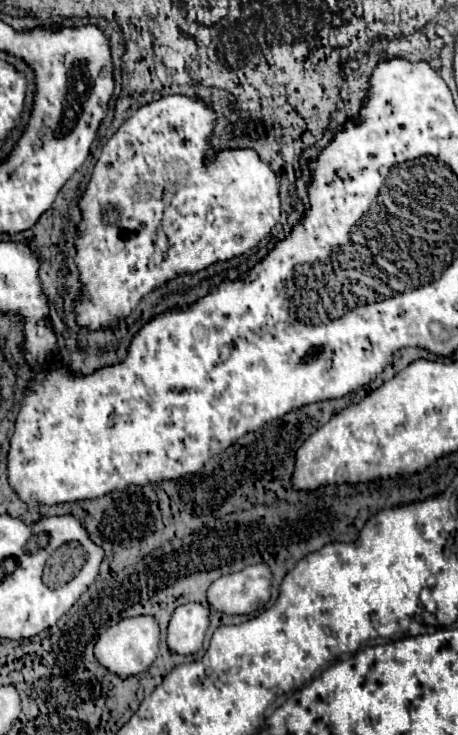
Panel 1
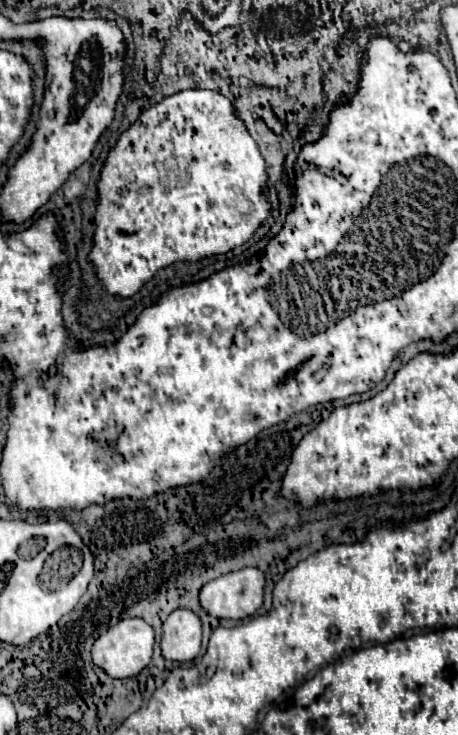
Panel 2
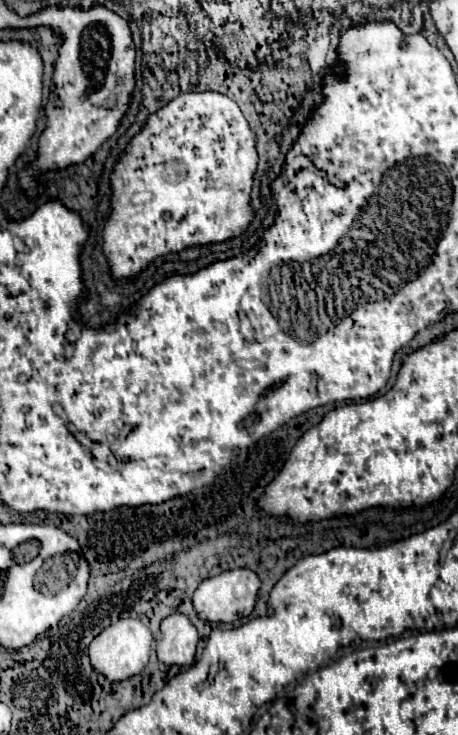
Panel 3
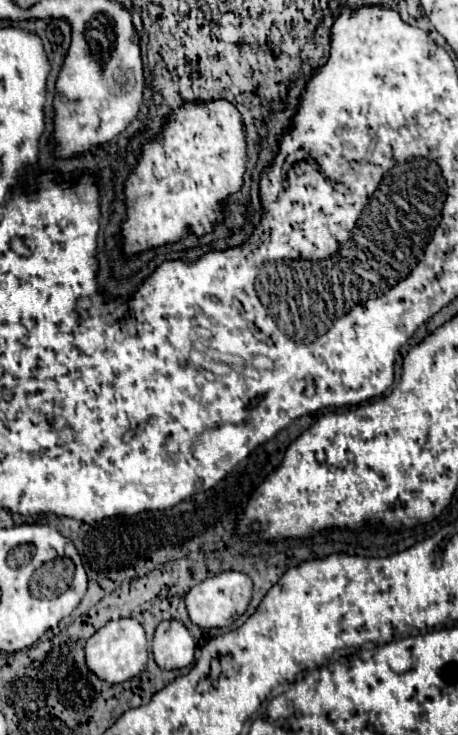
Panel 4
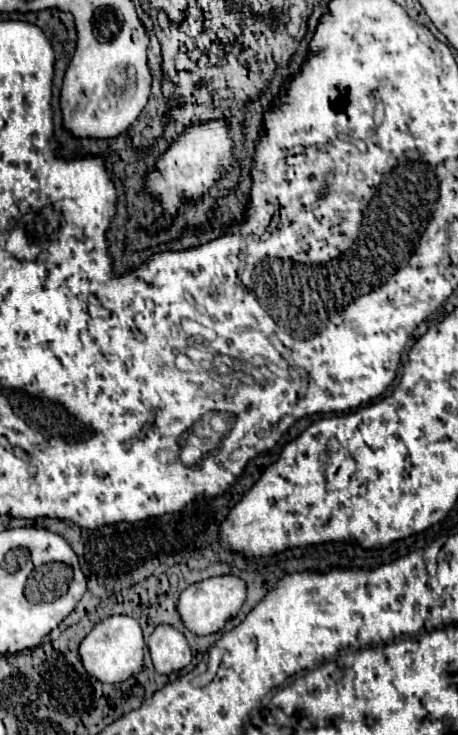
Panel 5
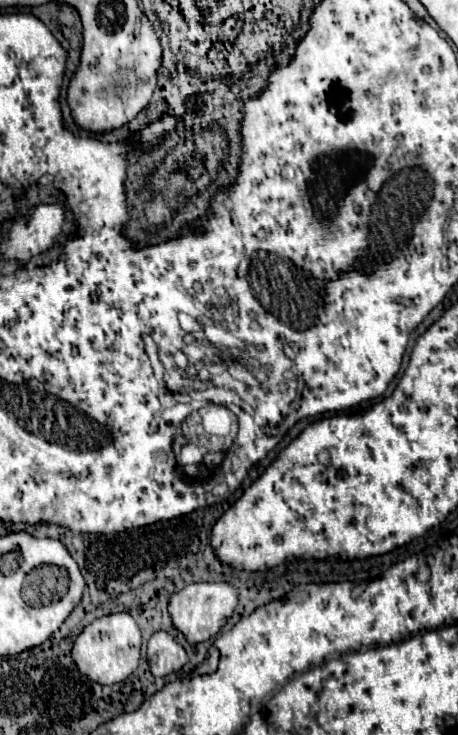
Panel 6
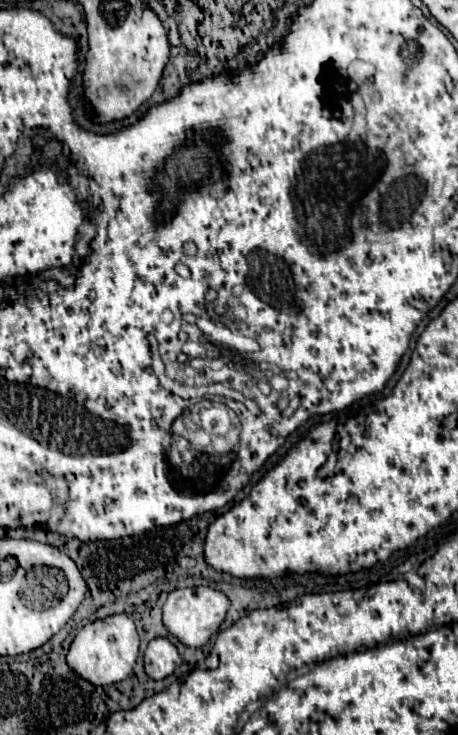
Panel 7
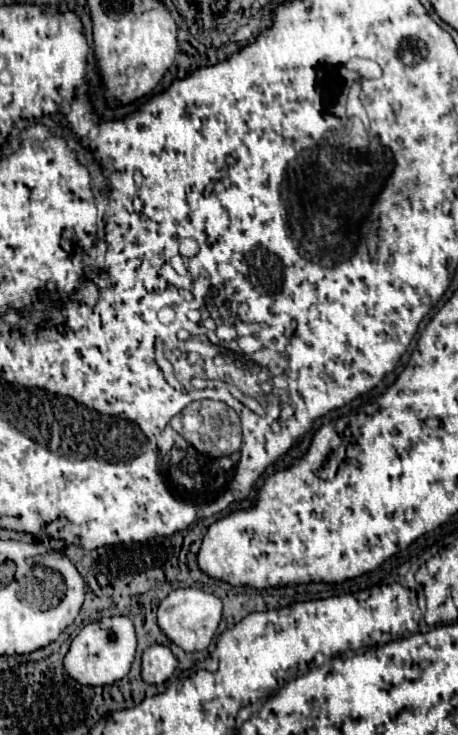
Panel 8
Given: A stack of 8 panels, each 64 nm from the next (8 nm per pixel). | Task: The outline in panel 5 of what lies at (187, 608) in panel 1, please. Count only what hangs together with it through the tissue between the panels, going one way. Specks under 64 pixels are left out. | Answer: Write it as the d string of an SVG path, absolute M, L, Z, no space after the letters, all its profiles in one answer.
M156 626L148 640L148 650L158 674L182 670L192 660L192 652L184 634L172 626Z

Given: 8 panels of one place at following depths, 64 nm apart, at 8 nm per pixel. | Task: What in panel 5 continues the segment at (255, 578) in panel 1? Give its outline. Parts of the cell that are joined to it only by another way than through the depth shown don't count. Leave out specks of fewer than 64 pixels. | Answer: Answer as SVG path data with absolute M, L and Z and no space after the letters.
M218 576L218 578L208 578L196 584L190 584L184 592L178 596L176 610L180 614L182 624L194 632L196 636L208 636L224 628L224 624L234 618L240 610L240 606L246 600L246 584L236 578L236 576Z

